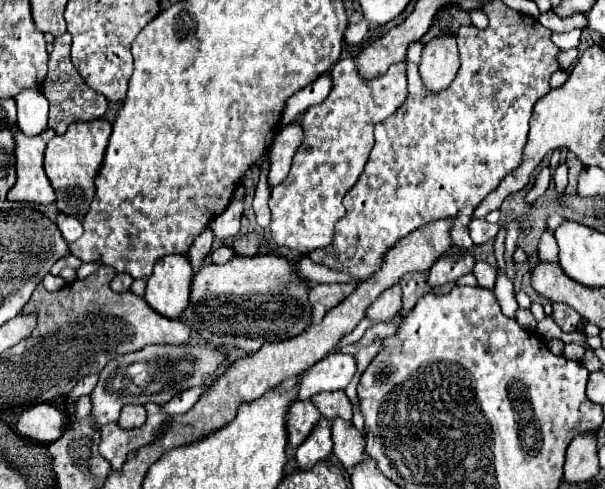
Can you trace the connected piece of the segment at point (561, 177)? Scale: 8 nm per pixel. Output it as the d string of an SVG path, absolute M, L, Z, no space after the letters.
M561 164L555 174L553 174L553 180L555 180L555 186L557 186L557 192L561 194L567 186L567 172L569 172L569 164Z

